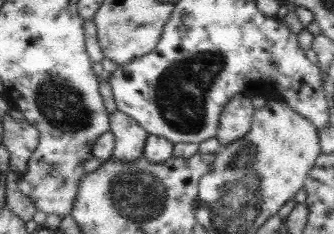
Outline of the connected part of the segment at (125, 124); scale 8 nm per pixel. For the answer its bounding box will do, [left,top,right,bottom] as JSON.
[112,110,150,162]

